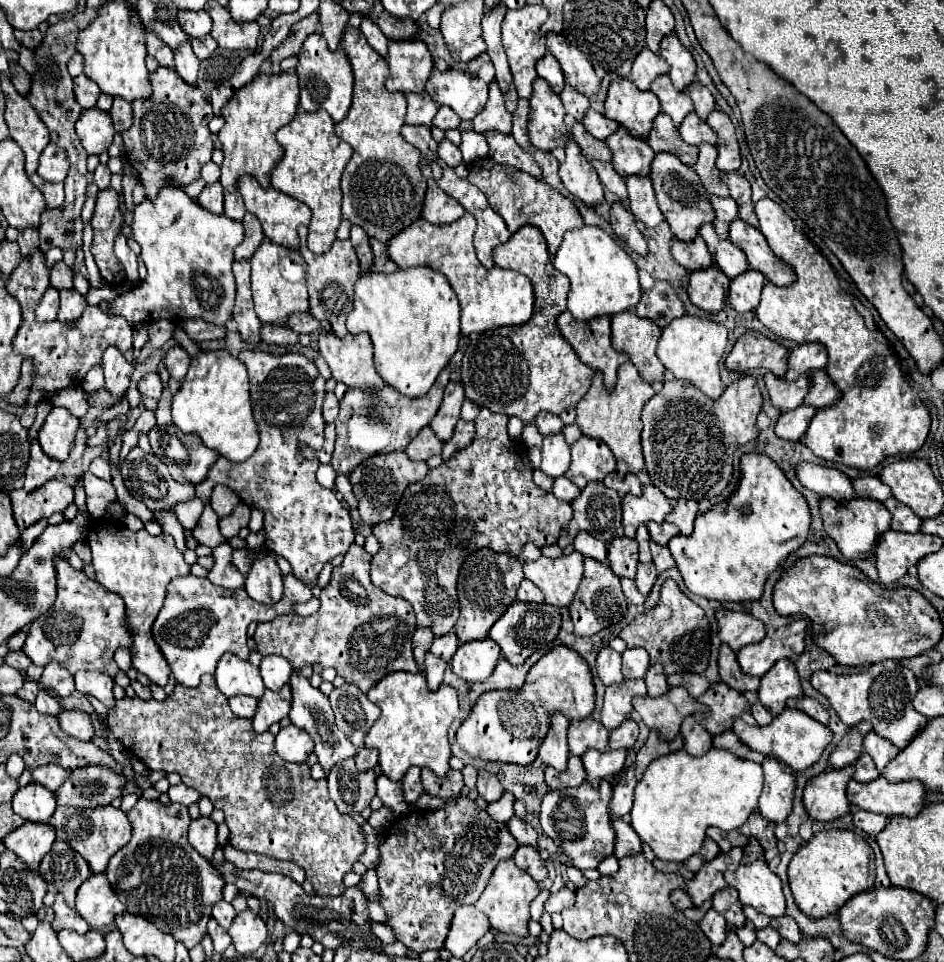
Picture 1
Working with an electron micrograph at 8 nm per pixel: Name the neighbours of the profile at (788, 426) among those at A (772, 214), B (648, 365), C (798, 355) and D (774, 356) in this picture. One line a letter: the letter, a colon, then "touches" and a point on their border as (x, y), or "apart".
A: touches (809, 422)
B: apart
C: apart
D: apart

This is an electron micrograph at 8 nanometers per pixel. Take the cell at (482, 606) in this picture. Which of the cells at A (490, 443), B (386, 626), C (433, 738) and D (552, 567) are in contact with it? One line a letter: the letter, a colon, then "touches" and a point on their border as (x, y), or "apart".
A: touches (459, 571)
B: apart
C: apart
D: touches (522, 570)

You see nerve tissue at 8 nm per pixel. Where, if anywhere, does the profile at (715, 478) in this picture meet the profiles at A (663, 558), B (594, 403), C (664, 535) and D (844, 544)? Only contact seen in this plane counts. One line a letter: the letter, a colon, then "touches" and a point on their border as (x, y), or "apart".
A: apart
B: touches (641, 430)
C: apart
D: apart

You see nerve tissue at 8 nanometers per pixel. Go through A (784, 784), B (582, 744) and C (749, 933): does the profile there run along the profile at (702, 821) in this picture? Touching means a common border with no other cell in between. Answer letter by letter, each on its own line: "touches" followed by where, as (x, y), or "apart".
A: touches (762, 786)
B: apart
C: apart

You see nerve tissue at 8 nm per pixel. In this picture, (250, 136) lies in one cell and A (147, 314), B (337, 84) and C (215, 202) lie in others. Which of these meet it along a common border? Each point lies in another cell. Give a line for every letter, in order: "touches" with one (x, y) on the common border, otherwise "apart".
A: touches (231, 218)
B: touches (299, 88)
C: touches (223, 196)

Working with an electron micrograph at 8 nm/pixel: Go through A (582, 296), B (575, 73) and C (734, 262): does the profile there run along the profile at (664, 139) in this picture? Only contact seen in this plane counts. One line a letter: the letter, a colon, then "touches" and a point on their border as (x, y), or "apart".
A: apart
B: apart
C: apart

